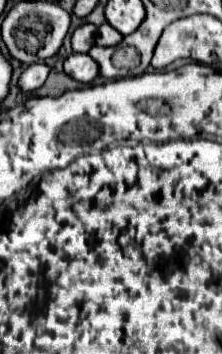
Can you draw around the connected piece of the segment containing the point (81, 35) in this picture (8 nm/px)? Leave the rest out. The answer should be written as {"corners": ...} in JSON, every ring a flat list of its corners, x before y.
{"corners":[[84,23,80,25,74,33,72,33,72,49,76,53,88,53,88,49,94,45,96,39,96,25,92,23]]}

